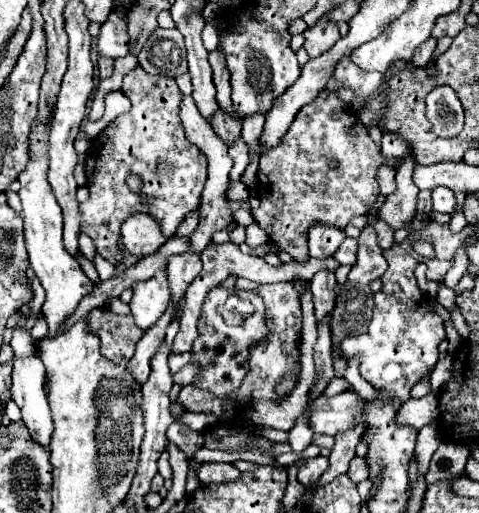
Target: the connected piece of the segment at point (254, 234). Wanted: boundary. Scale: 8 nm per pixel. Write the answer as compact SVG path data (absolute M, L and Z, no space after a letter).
M256 222L246 228L246 244L248 244L250 248L256 248L256 246L260 246L260 244L266 244L268 240L270 240L270 238L264 234L264 230L262 230Z

